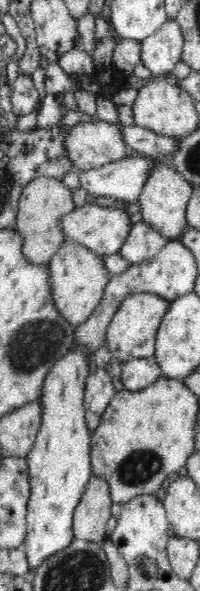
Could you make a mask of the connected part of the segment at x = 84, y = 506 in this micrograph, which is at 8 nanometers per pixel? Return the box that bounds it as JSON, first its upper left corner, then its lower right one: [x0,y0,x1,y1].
[73,476,112,543]

